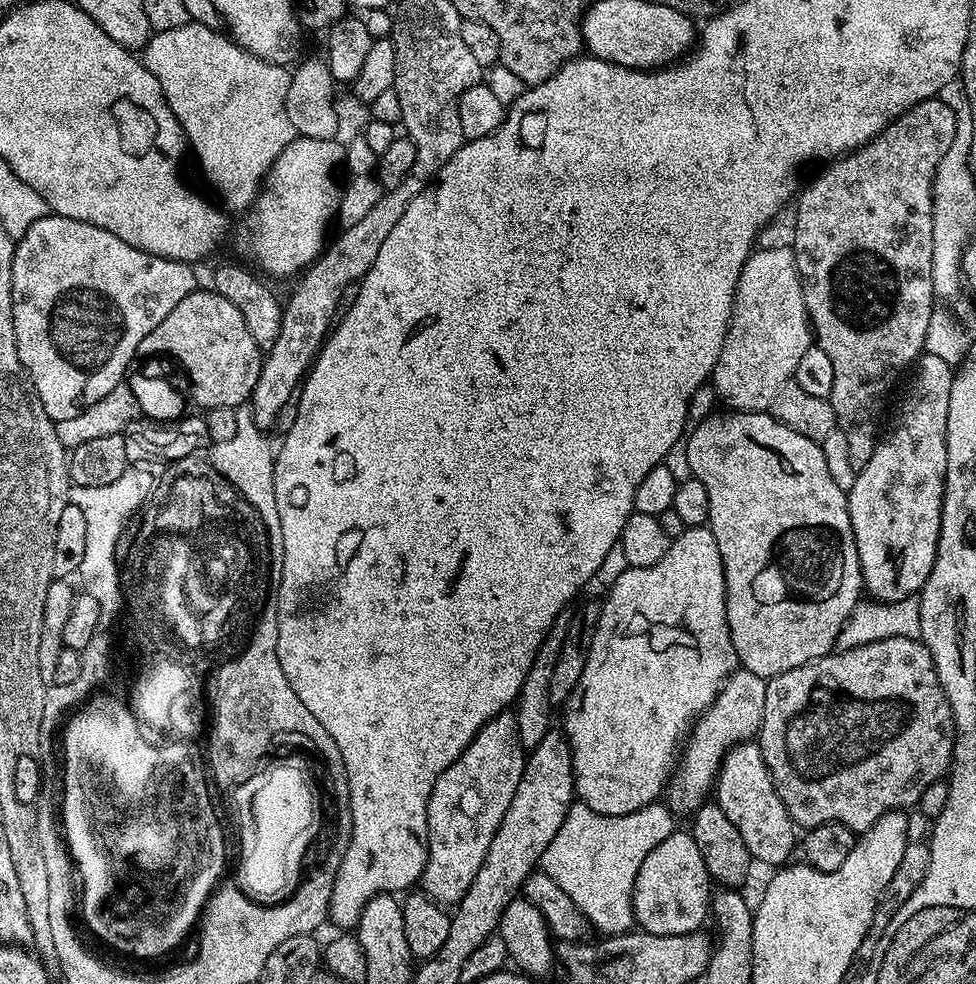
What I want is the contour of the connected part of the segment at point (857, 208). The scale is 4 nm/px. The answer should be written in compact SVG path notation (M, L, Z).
M939 98L918 102L861 148L825 163L805 188L803 185L795 201L796 229L790 247L796 255L815 347L826 350L834 366L834 390L830 390L828 399L832 401L836 427L846 434L850 466L857 470L870 462L870 454L876 449L876 427L888 387L900 375L903 377L924 352L926 330L930 330L934 311L932 300L937 299L932 281L932 183L938 162L946 158L955 133L956 115L950 106Z

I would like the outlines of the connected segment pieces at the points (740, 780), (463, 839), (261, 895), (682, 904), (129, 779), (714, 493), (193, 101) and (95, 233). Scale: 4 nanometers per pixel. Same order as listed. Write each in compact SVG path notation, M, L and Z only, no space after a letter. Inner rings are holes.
M745 742L728 749L714 785L714 800L722 814L734 822L738 834L742 834L753 861L784 866L793 859L792 851L798 848L798 828L793 824L782 798L778 798L759 743Z
M505 710L478 730L470 746L466 746L460 757L434 782L434 790L428 799L428 861L418 884L424 895L429 896L435 904L455 906L466 890L470 890L470 882L474 882L474 874L478 874L478 866L482 866L482 858L486 858L486 850L490 850L490 842L494 842L494 834L498 826L502 826L506 810L510 810L514 790L518 790L518 782L524 773L525 759L526 749L518 738L516 717Z
M296 764L261 767L246 782L235 785L236 820L240 823L240 869L234 879L240 891L262 904L279 904L295 892L302 879L304 855L316 836L316 796L308 776Z
M677 830L670 834L646 854L642 866L638 866L638 878L634 878L634 894L632 895L632 914L635 923L643 931L650 934L686 934L697 931L696 924L696 868L698 872L698 842L694 842L691 831Z
M99 694L93 695L82 707L79 707L72 714L74 716L65 721L62 728L62 734L64 732L62 832L79 881L80 878L82 880L82 910L91 932L104 943L120 952L142 958L142 960L152 960L152 952L160 952L166 946L174 944L182 936L182 930L194 918L194 912L196 912L196 908L199 908L198 904L204 898L204 894L208 890L208 884L214 880L218 868L227 863L226 842L218 814L210 796L208 788L210 780L201 749L199 752L196 748L197 745L189 741L171 741L161 744L162 746L154 746L144 738L143 734L145 735L145 733L139 728L136 717L125 703L123 705L112 696Z
M720 410L707 416L687 433L686 444L687 440L688 468L692 471L689 473L695 480L702 482L702 486L706 486L706 494L710 498L710 514L706 526L714 534L714 542L718 542L718 554L722 554L726 586L726 622L730 626L730 638L734 642L739 667L750 674L771 678L829 655L836 648L838 634L842 626L846 626L854 606L861 603L865 586L858 562L858 546L854 542L854 530L848 513L848 497L845 492L838 490L834 478L830 478L830 470L826 467L826 458L819 443L810 438L802 438L802 434L798 434L798 430L790 430L790 426L782 426L782 422L775 420L767 411L735 410Z
M195 22L178 26L178 30L157 32L142 49L142 59L144 67L154 74L154 78L158 78L158 86L174 118L180 123L191 155L192 152L196 155L205 178L224 199L223 207L243 213L255 204L272 164L294 139L290 118L286 118L286 90L290 86L290 72L285 65L258 58L240 47L235 40L220 34L215 28Z
M49 214L38 218L38 222L34 222L30 226L30 230L26 230L23 238L16 241L14 262L12 263L14 270L14 286L12 287L14 330L16 331L18 358L28 371L28 379L31 380L49 418L57 422L66 418L74 418L74 414L82 414L82 410L86 410L90 406L94 406L94 402L106 398L106 394L110 394L110 390L114 390L114 386L125 383L132 368L130 367L132 360L137 359L138 342L142 342L142 338L146 334L150 334L150 330L154 330L154 326L158 326L158 322L162 322L162 318L166 318L166 314L170 314L170 310L174 310L174 306L178 306L178 302L182 302L182 298L186 298L186 294L197 291L196 272L192 268L195 267L191 263L182 260L167 260L161 256L151 256L142 250L134 250L134 246L126 246L126 242L122 242L122 238L114 238L114 234L110 234L110 230L90 226L90 222L78 222L74 218Z

